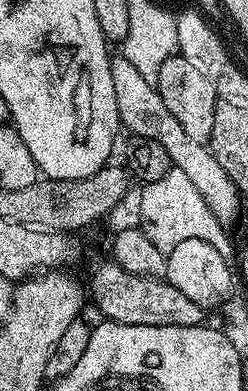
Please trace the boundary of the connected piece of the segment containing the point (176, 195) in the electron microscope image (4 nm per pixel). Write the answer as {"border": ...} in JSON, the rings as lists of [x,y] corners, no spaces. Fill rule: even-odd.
{"border":[[[172,169],[162,176],[162,180],[143,183],[140,194],[140,222],[138,228],[156,245],[158,252],[167,254],[182,240],[206,240],[206,244],[214,244],[217,252],[227,255],[228,238],[225,227],[206,208],[206,200],[194,188],[194,184],[186,176],[186,172]]]}

